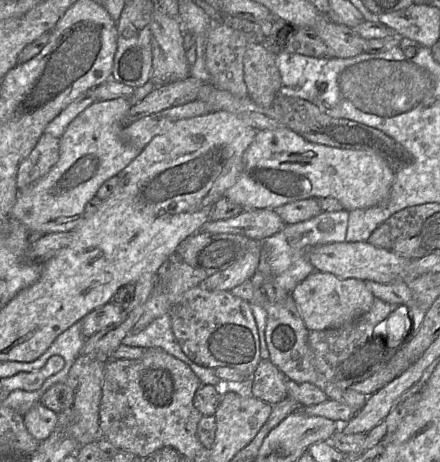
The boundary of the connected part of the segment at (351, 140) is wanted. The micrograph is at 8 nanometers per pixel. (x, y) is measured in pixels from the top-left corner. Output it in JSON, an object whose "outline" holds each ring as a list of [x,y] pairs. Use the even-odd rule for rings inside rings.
{"outline":[[[278,93],[272,107],[286,128],[312,143],[375,153],[386,161],[395,174],[408,166],[413,160],[411,153],[403,145],[383,131],[351,119],[331,117],[323,113],[315,104],[308,100],[287,97]]]}

